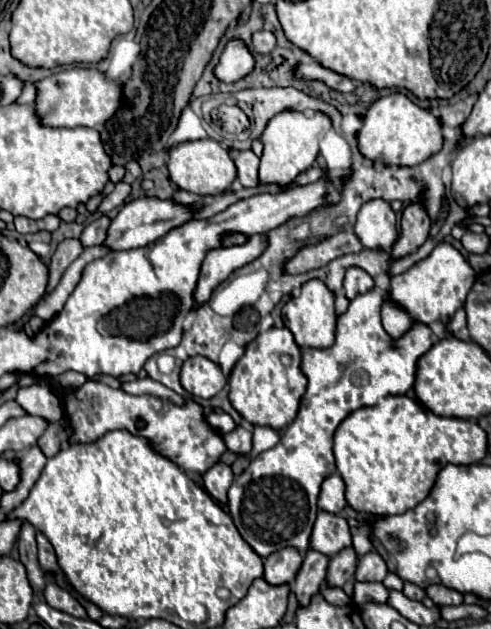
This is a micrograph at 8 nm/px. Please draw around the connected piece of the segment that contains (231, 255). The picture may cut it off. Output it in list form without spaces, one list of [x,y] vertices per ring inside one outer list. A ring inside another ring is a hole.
[[[252,235],[246,245],[230,245],[208,251],[198,285],[194,289],[194,309],[208,303],[212,291],[224,283],[236,269],[252,263],[262,251],[266,249],[266,237],[264,235]]]

